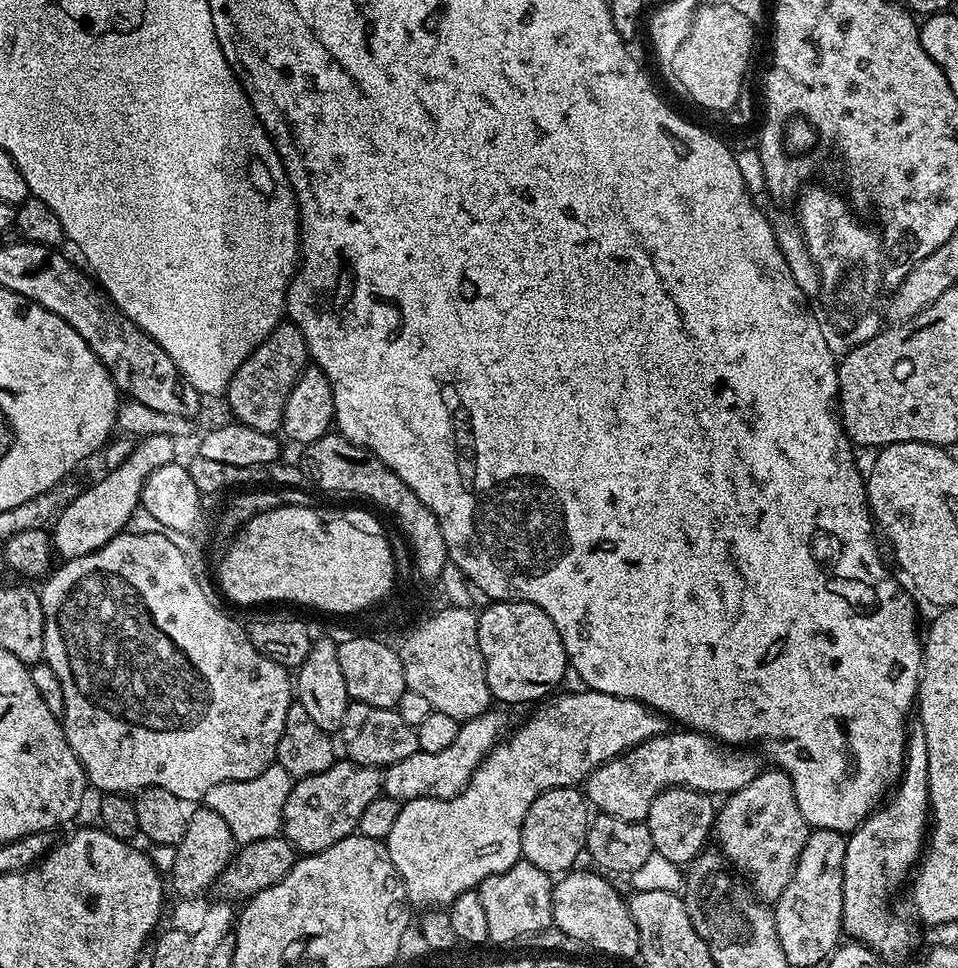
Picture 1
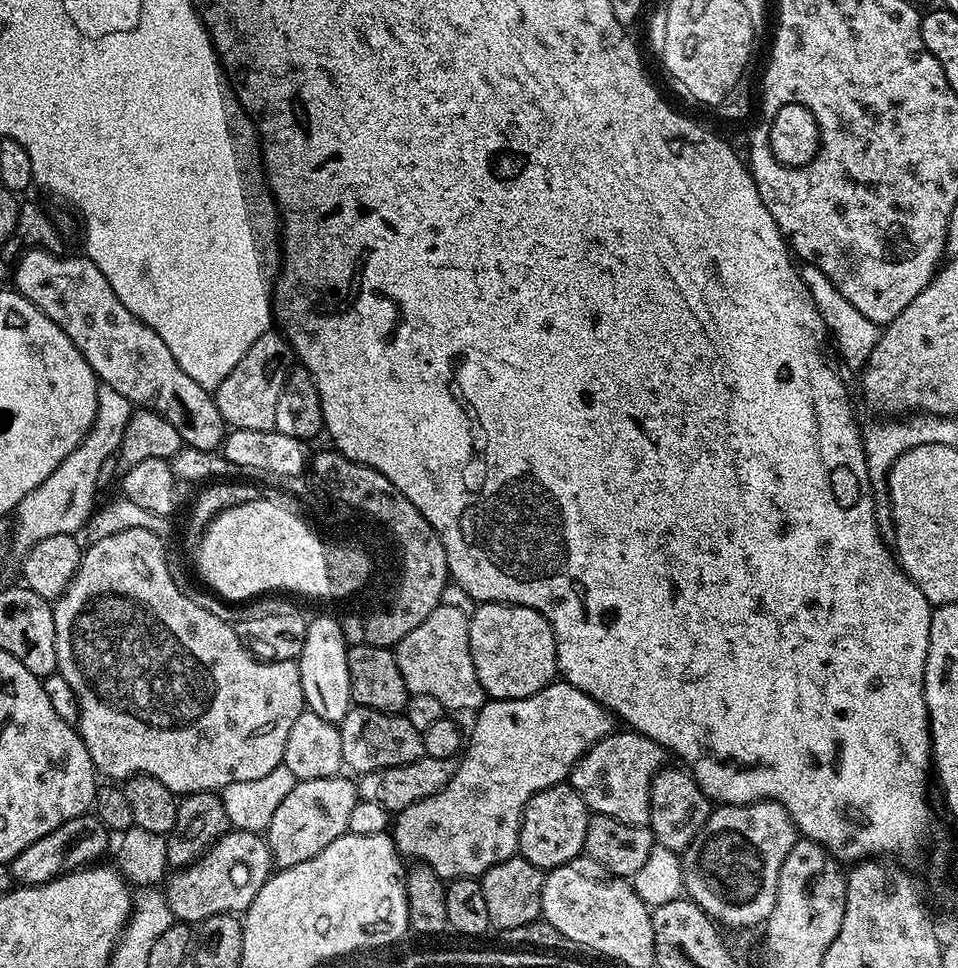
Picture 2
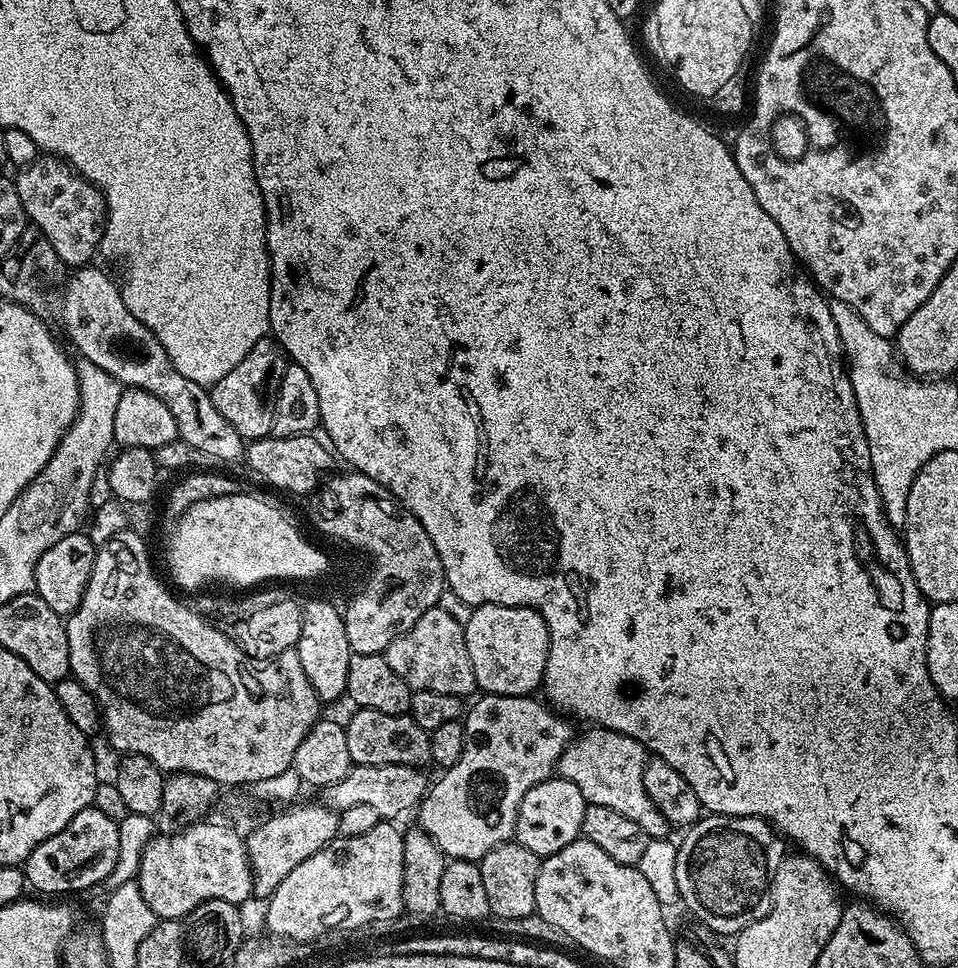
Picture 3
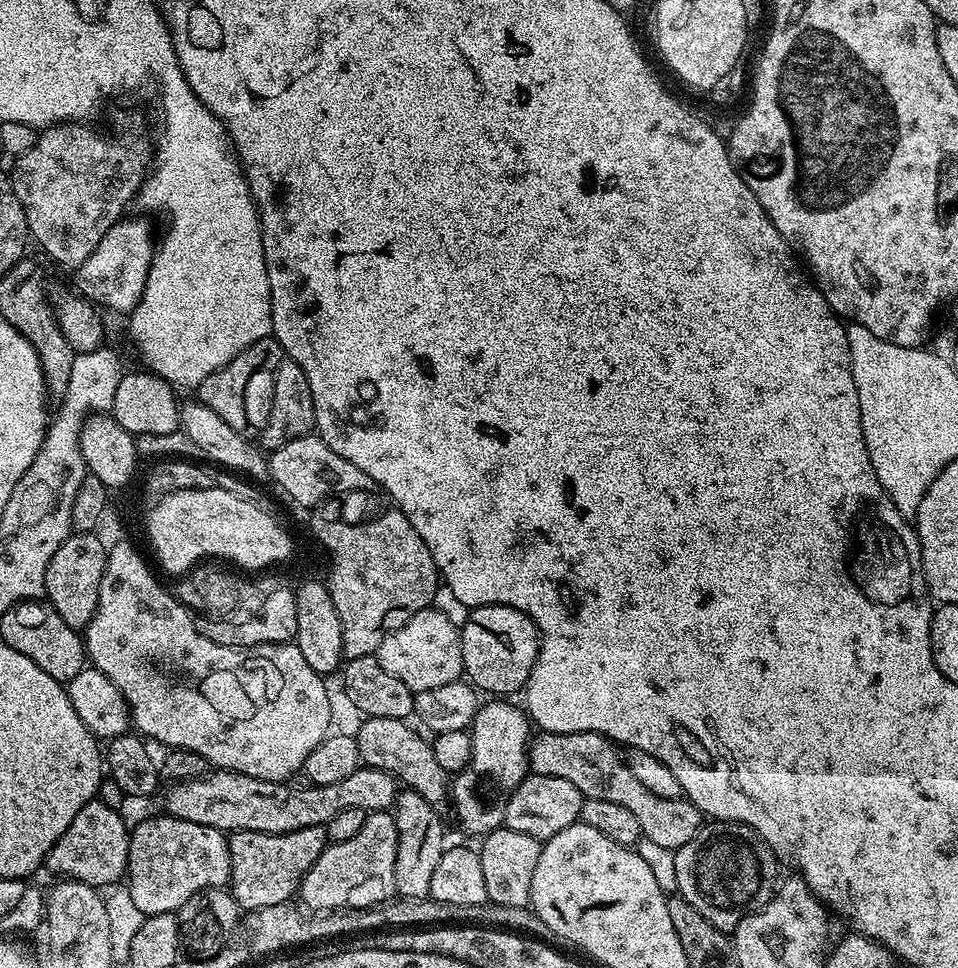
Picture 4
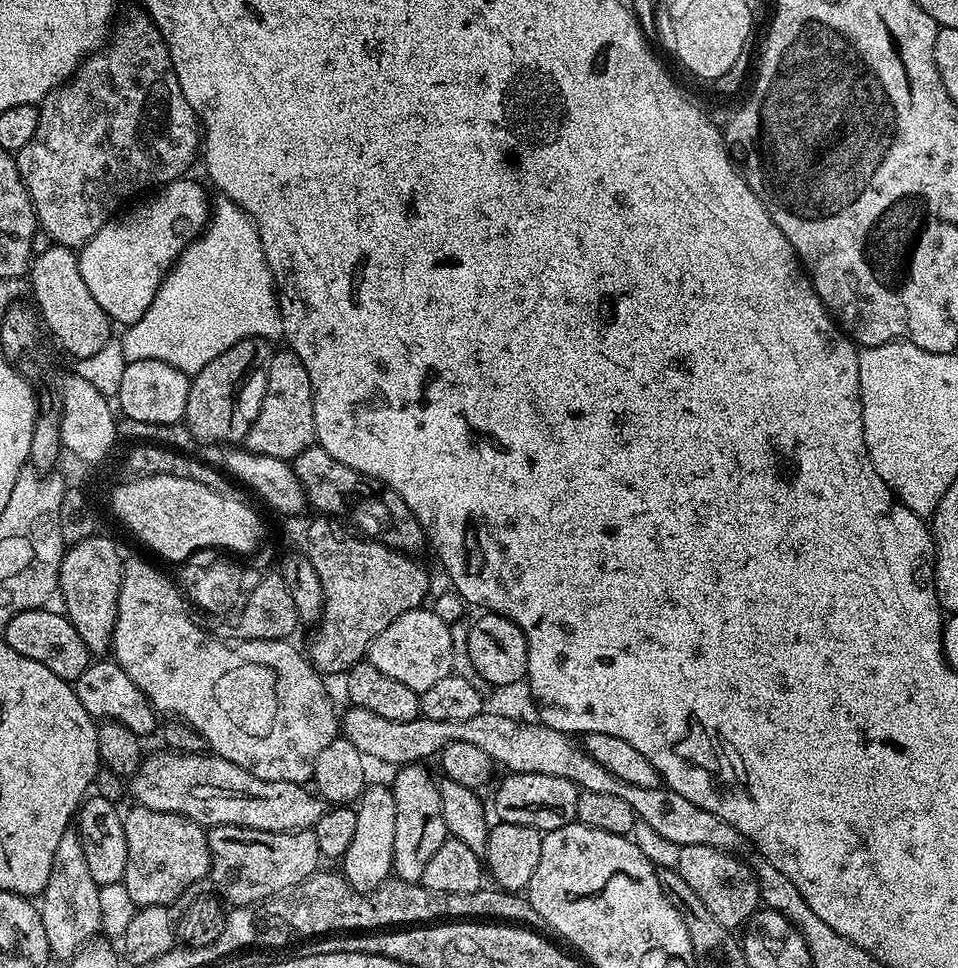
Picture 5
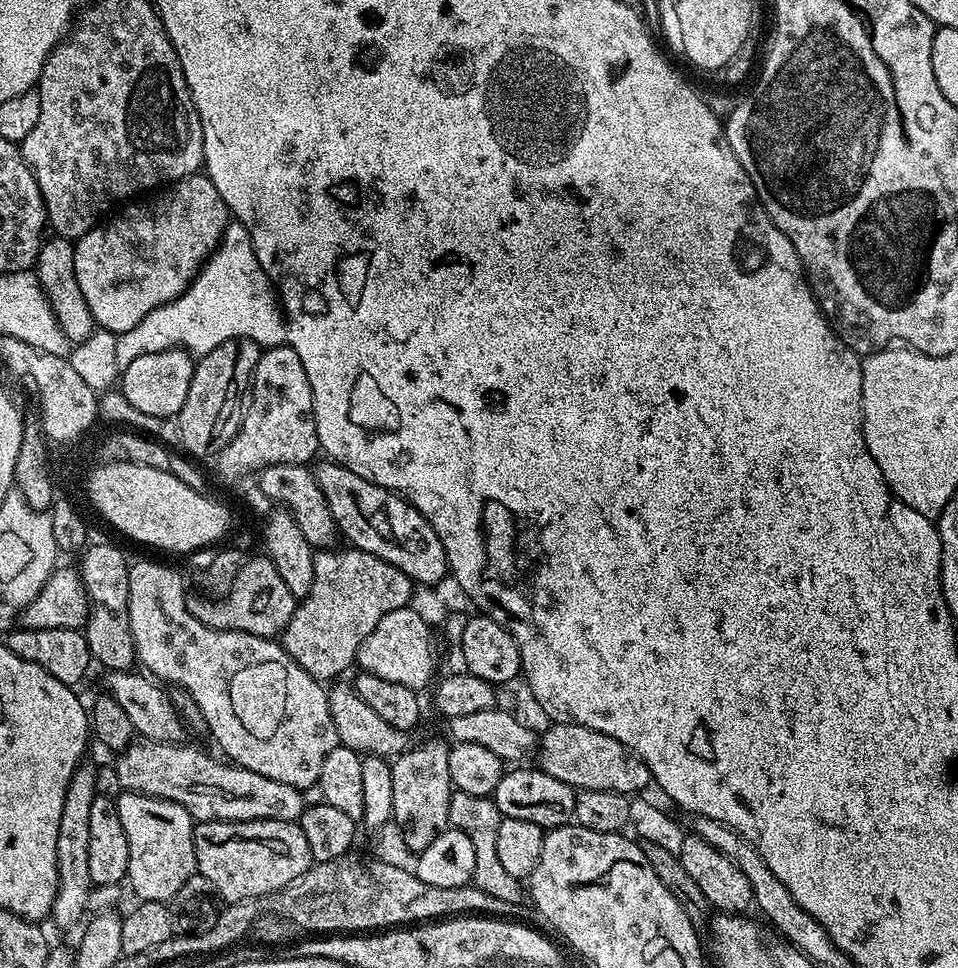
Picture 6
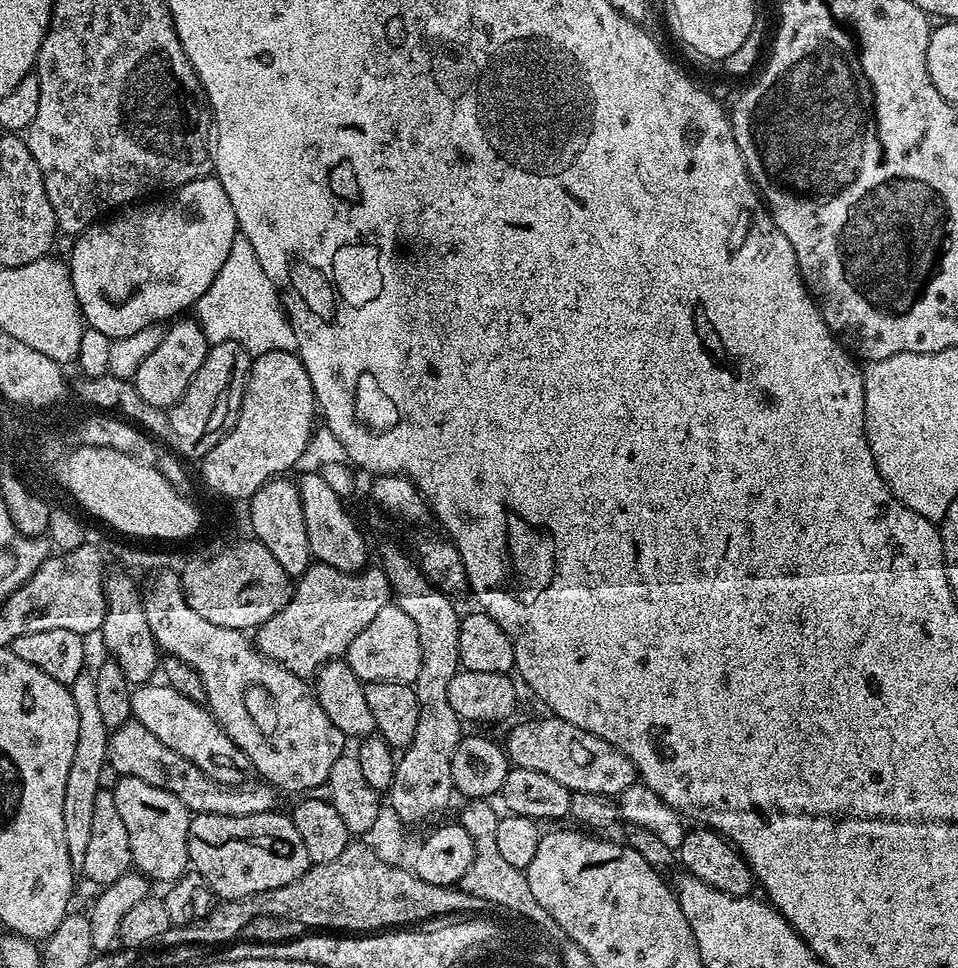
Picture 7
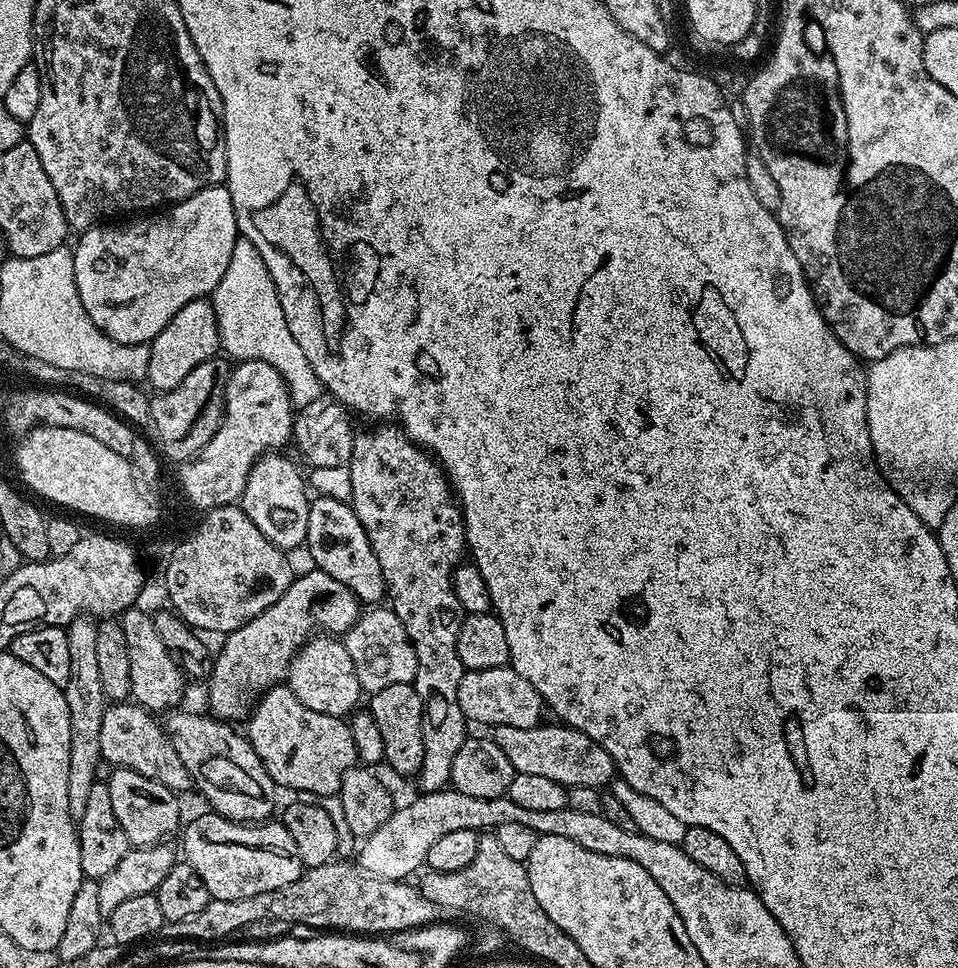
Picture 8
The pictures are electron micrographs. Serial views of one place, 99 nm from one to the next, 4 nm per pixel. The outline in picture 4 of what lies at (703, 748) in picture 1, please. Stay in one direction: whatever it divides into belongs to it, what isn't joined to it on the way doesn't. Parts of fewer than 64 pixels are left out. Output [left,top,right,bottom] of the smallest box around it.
[528,732,706,850]

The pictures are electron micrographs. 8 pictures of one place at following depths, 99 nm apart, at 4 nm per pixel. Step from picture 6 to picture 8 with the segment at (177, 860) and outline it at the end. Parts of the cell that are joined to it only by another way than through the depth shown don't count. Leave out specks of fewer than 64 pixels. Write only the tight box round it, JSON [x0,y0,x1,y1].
[107,768,180,848]

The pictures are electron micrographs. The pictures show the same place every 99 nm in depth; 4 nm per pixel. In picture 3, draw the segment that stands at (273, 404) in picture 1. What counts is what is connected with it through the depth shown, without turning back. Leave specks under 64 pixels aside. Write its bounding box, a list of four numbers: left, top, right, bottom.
[210,338,278,442]

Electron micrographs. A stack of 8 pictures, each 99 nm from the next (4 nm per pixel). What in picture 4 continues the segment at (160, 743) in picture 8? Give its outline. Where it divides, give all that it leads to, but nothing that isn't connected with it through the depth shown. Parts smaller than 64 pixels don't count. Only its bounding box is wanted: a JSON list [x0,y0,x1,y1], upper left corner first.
[164,766,398,834]

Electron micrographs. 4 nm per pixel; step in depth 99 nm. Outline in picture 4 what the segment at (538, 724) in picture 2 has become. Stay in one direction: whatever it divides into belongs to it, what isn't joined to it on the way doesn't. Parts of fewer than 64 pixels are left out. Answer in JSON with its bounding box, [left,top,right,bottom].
[450,698,534,838]

